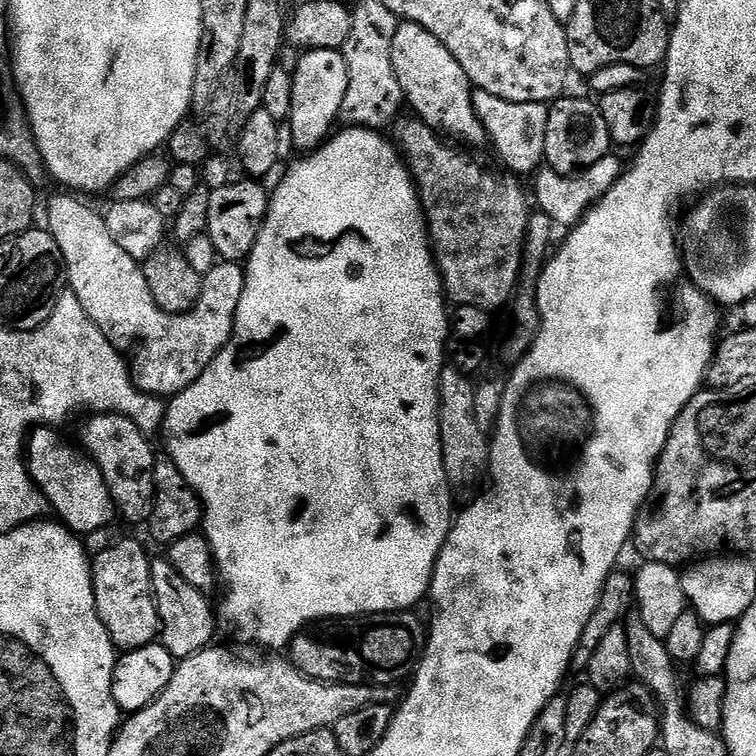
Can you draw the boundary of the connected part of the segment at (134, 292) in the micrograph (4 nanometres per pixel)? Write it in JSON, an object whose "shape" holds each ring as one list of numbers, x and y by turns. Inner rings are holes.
{"shape":[[72,194,64,195,68,196,49,198,46,231,54,238,54,242,58,242,58,250,62,250,66,280,71,291,78,294,82,310,86,310,94,326,98,326,98,330,106,334,106,338,116,349,127,352,130,348,136,348,133,356,130,356,130,367,132,380,140,392,161,398,177,396,205,372,231,338,238,302,241,301,242,290,245,288,244,268,235,261,219,261,208,274,203,275,200,297,190,311,180,312,178,315,162,311,154,302,143,265,127,254,110,236,104,216,96,213,90,205,83,204,80,201,83,199]]}

